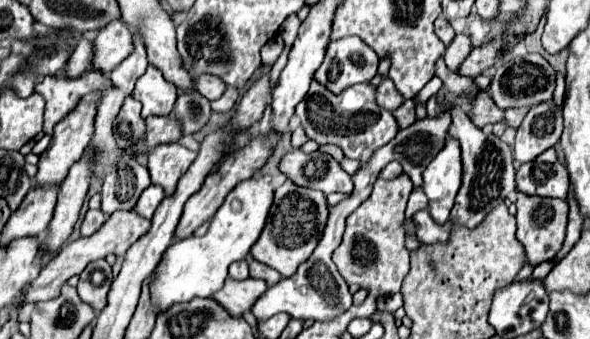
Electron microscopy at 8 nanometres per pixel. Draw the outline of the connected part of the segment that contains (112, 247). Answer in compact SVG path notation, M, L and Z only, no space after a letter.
M118 211L114 215L108 217L108 221L90 237L80 237L74 243L68 243L60 249L60 253L40 271L40 275L30 283L30 289L26 289L26 305L34 305L38 301L46 301L46 299L54 299L60 291L60 285L64 281L68 281L72 275L80 275L84 271L84 267L90 261L96 259L104 259L106 255L114 253L114 255L126 255L126 251L132 247L132 243L138 241L138 237L142 237L146 231L150 229L150 221L140 217L138 213L132 211Z

